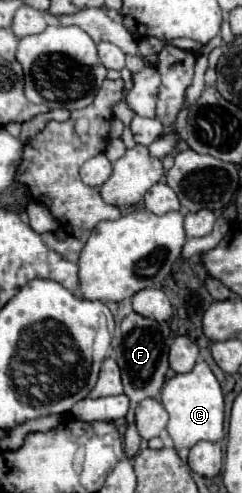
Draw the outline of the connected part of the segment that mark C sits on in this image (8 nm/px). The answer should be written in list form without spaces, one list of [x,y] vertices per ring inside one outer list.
[[[201,360],[195,364],[195,368],[187,374],[175,374],[163,385],[157,398],[165,410],[169,412],[169,424],[167,432],[175,444],[177,450],[181,448],[191,448],[201,440],[217,442],[223,438],[223,394],[217,378],[209,370],[209,366]]]

